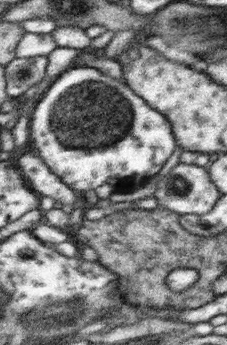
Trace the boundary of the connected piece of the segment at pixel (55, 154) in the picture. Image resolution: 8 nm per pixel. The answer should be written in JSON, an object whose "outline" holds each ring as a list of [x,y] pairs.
{"outline":[[[78,65],[53,80],[39,99],[32,115],[30,144],[31,150],[43,157],[50,169],[78,193],[79,199],[69,214],[71,220],[66,228],[75,239],[85,219],[84,208],[87,202],[83,197],[84,192],[95,190],[107,183],[116,188],[119,182],[127,184],[135,180],[143,182],[151,179],[165,166],[165,162],[177,148],[177,140],[167,116],[149,106],[127,82],[106,75],[104,71]]]}

